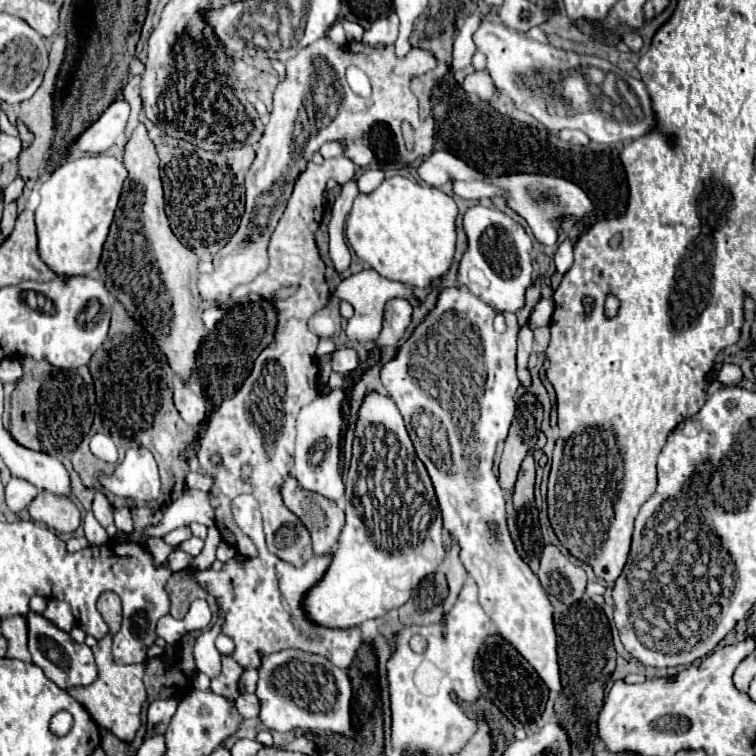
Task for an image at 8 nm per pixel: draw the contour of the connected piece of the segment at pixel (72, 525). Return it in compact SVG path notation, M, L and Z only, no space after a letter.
M49 492L37 494L37 498L29 506L29 514L35 522L41 522L55 532L75 532L81 524L79 510L69 500L69 496L61 498Z

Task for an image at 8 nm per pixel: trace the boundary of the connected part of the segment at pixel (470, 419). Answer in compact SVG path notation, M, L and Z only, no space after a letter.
M465 286L445 288L437 300L435 310L401 346L397 358L381 368L381 382L397 404L401 416L405 418L405 426L413 440L417 456L421 458L433 480L445 532L461 544L461 562L467 568L469 576L477 580L479 604L495 622L497 634L537 670L547 688L553 692L561 692L553 606L537 574L533 574L533 570L525 562L515 562L515 558L521 556L517 554L507 530L503 490L493 476L495 448L499 440L507 438L507 430L515 416L515 392L519 388L515 360L519 332L517 318L511 312L503 312L507 332L499 334L493 328L495 316L497 310L481 302Z

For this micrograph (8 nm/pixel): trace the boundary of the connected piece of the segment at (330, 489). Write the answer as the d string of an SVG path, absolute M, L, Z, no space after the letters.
M333 388L329 394L319 394L313 402L303 406L297 416L293 476L299 480L301 488L319 492L329 500L339 500L345 492L341 480L341 430L345 426L343 422L345 402L347 394L341 388Z

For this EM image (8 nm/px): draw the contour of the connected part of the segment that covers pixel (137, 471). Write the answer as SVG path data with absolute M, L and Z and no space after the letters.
M145 446L129 448L113 474L99 474L99 484L115 496L145 502L157 500L161 488L157 462Z

